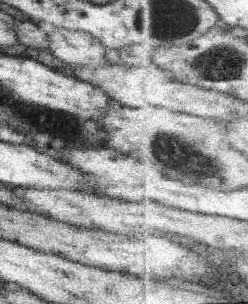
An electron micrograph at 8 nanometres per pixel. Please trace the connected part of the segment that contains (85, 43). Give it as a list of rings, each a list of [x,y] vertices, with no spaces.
[[[54,28],[53,32],[47,33],[47,38],[50,40],[50,43],[48,43],[48,51],[66,65],[96,67],[98,65],[106,65],[109,62],[105,57],[107,48],[90,34]]]

